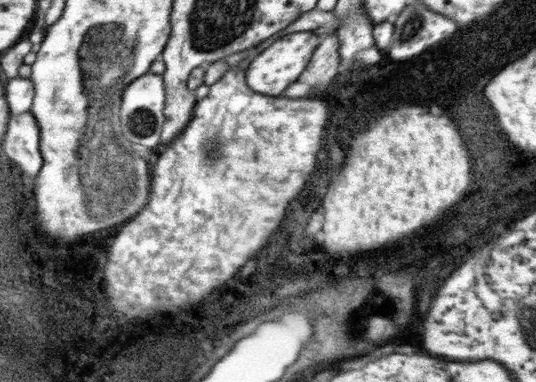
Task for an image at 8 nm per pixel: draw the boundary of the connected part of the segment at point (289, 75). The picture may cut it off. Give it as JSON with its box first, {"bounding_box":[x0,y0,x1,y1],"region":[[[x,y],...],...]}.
{"bounding_box":[246,31,321,95],"region":[[[311,31],[282,35],[261,54],[254,53],[246,62],[247,84],[253,91],[257,90],[259,94],[282,95],[289,84],[293,84],[303,76],[320,46],[320,40],[321,37],[316,36]]]}

